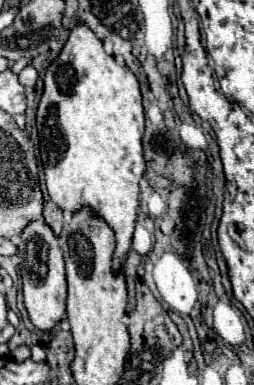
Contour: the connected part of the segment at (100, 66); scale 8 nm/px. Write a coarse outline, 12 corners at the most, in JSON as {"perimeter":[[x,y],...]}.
{"perimeter":[[79,22],[37,108],[47,192],[129,252],[139,82]]}

